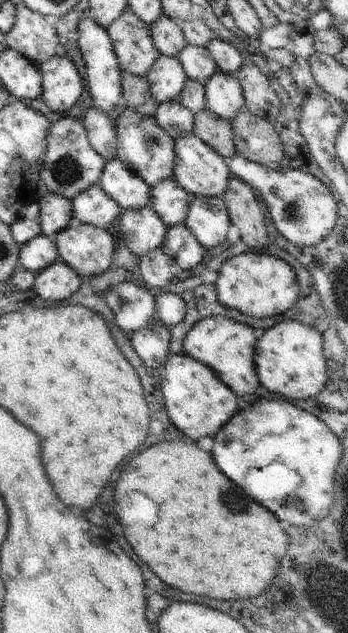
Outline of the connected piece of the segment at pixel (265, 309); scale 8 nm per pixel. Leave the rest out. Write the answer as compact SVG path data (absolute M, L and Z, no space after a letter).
M267 251L261 254L242 253L228 258L220 267L215 282L217 300L226 308L232 308L254 318L268 318L286 312L295 306L299 295L299 282L294 268L280 256Z

